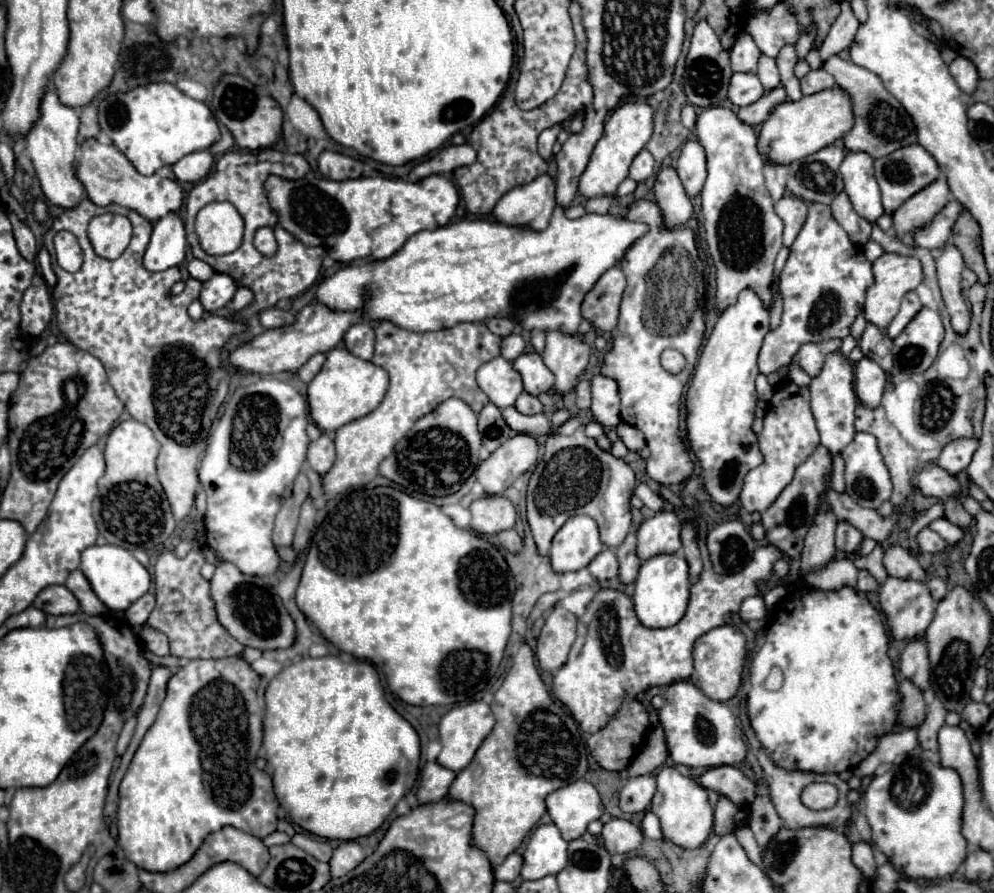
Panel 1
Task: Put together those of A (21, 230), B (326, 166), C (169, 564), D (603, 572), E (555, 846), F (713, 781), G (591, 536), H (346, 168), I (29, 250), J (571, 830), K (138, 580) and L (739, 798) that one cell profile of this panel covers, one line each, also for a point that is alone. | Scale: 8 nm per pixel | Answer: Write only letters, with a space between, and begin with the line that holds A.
A I
B H
C
D
E
F L
G
J
K

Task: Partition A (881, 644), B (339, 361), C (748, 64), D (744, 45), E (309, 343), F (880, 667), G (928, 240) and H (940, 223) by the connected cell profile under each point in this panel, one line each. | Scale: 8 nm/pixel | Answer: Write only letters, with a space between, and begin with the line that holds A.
A F
B
C D
E
G H

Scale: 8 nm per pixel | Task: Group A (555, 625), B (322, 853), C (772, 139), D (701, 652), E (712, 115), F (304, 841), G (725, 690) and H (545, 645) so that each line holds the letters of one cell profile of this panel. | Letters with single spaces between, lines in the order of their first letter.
A H
B F
C
D G
E

